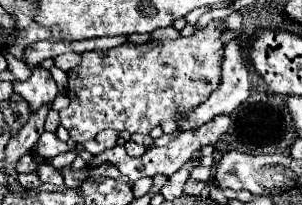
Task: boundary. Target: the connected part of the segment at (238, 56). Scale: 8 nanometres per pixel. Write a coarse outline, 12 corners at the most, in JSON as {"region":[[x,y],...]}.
{"region":[[241,39],[225,45],[219,89],[177,131],[199,129],[249,97],[249,65]]}

